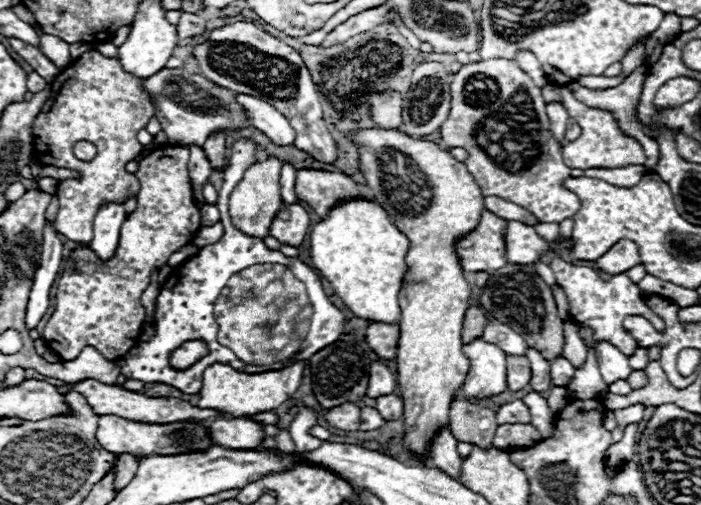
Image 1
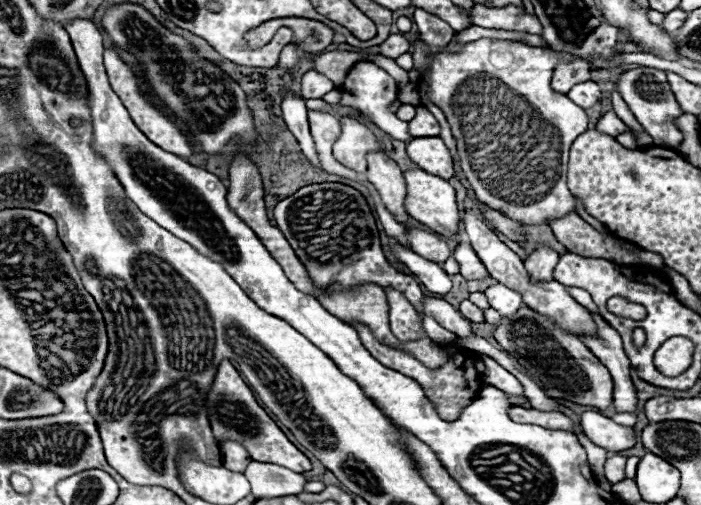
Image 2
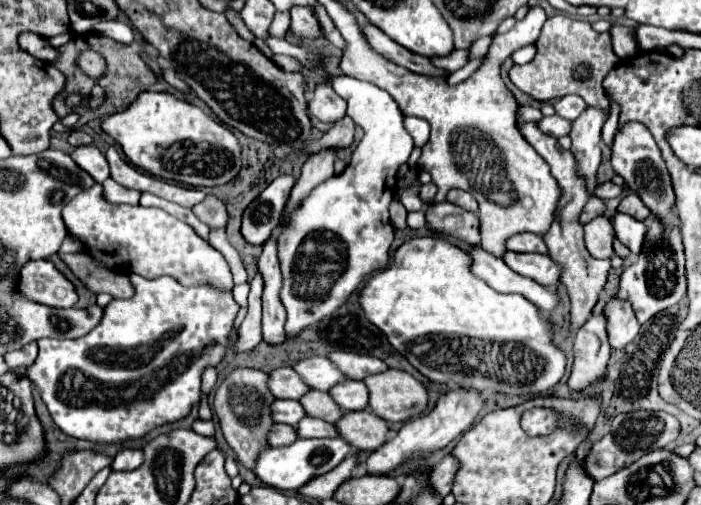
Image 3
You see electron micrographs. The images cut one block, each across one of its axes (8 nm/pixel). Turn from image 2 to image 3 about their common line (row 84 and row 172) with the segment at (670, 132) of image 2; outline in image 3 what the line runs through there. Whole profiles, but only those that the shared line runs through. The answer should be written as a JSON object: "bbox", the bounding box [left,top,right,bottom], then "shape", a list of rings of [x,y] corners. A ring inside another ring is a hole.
{"bbox":[612,122,680,228],"shape":[[[628,122],[628,126],[622,126],[614,138],[612,144],[612,166],[616,174],[620,174],[630,192],[638,194],[642,202],[650,208],[650,212],[662,222],[666,228],[678,228],[680,218],[676,214],[676,196],[672,190],[670,174],[666,170],[666,164],[660,156],[660,148],[656,146],[652,134],[648,134],[646,126],[640,126],[638,122]]]}

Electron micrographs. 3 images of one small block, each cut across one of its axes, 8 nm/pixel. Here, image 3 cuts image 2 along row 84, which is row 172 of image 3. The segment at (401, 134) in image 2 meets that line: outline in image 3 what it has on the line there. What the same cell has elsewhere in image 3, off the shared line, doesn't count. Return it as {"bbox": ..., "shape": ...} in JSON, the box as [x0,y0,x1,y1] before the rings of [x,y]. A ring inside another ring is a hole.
{"bbox":[278,74,414,338],"shape":[[[330,74],[330,84],[336,94],[340,94],[348,104],[348,116],[364,128],[364,138],[356,146],[352,154],[352,162],[346,166],[342,174],[336,174],[316,186],[312,194],[302,202],[300,210],[292,214],[290,224],[278,236],[278,258],[282,268],[282,290],[280,300],[288,312],[286,320],[286,338],[296,338],[304,328],[318,324],[322,318],[332,316],[360,286],[360,282],[376,272],[384,270],[390,262],[390,246],[394,240],[394,228],[390,226],[388,206],[394,196],[396,174],[398,168],[408,162],[408,156],[414,148],[412,136],[402,126],[402,112],[388,96],[388,92],[380,90],[378,86],[356,80],[352,76]]]}

